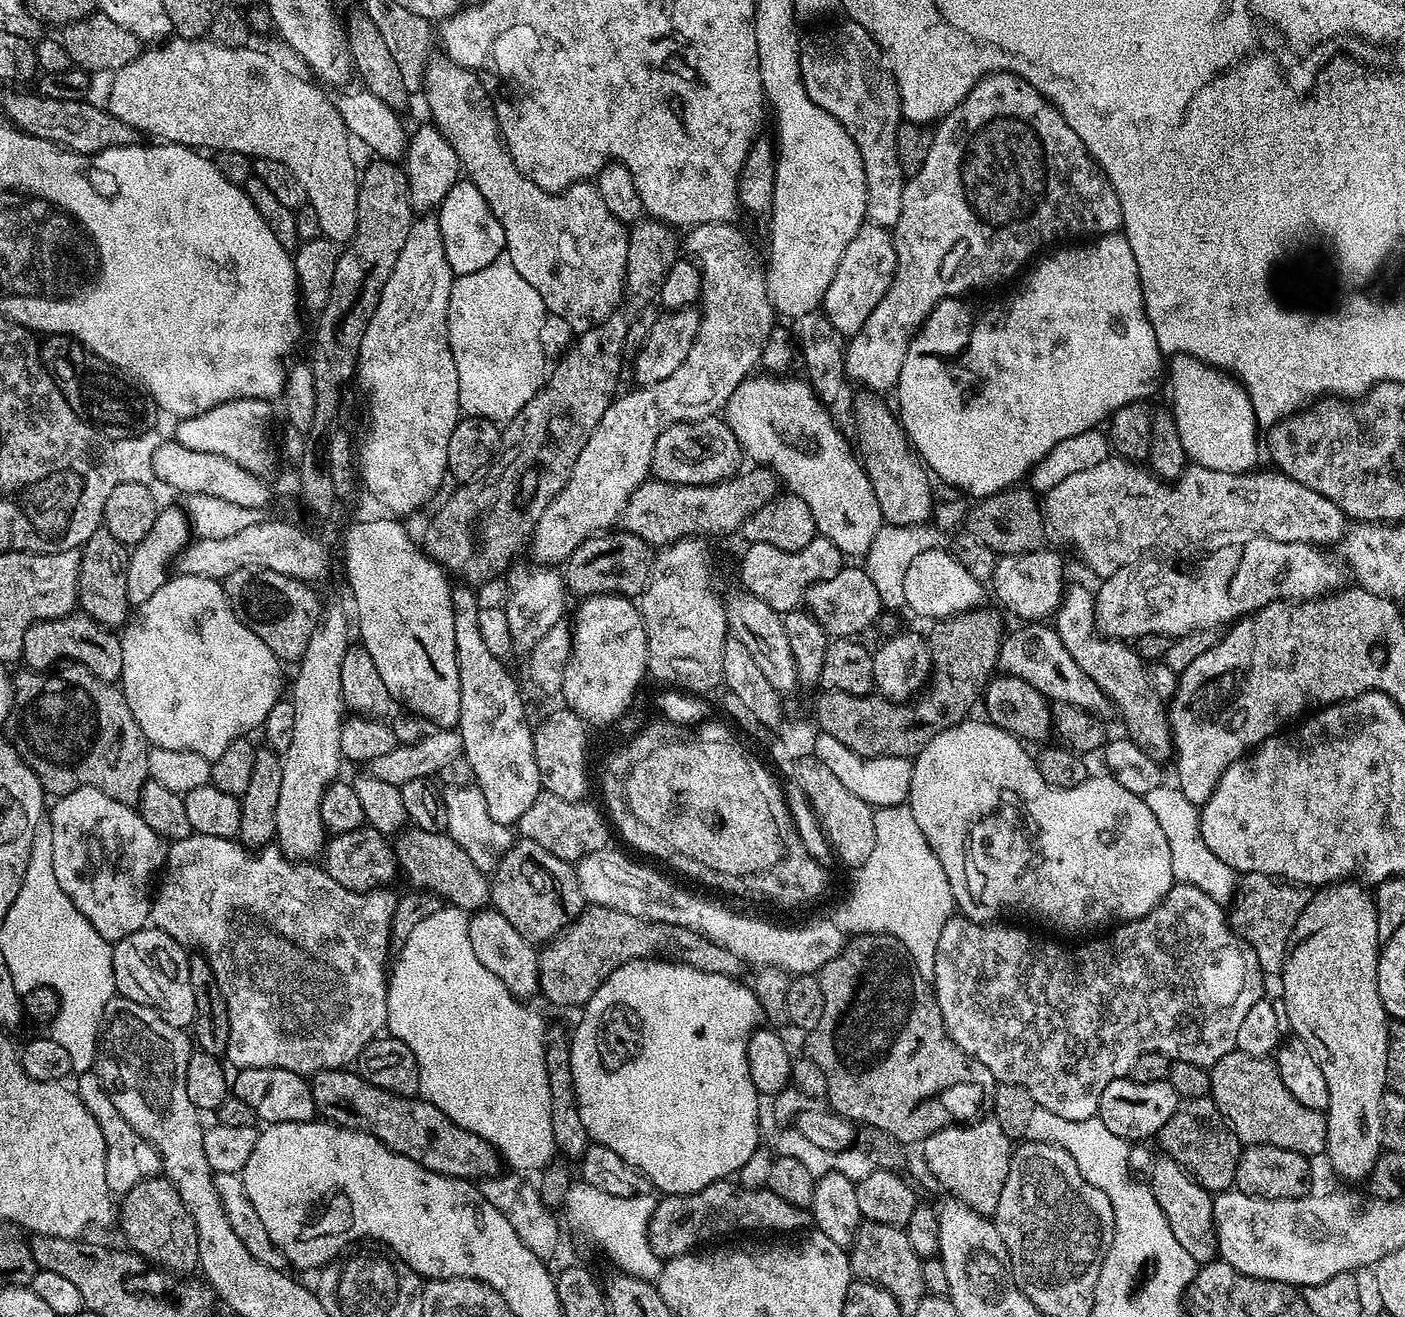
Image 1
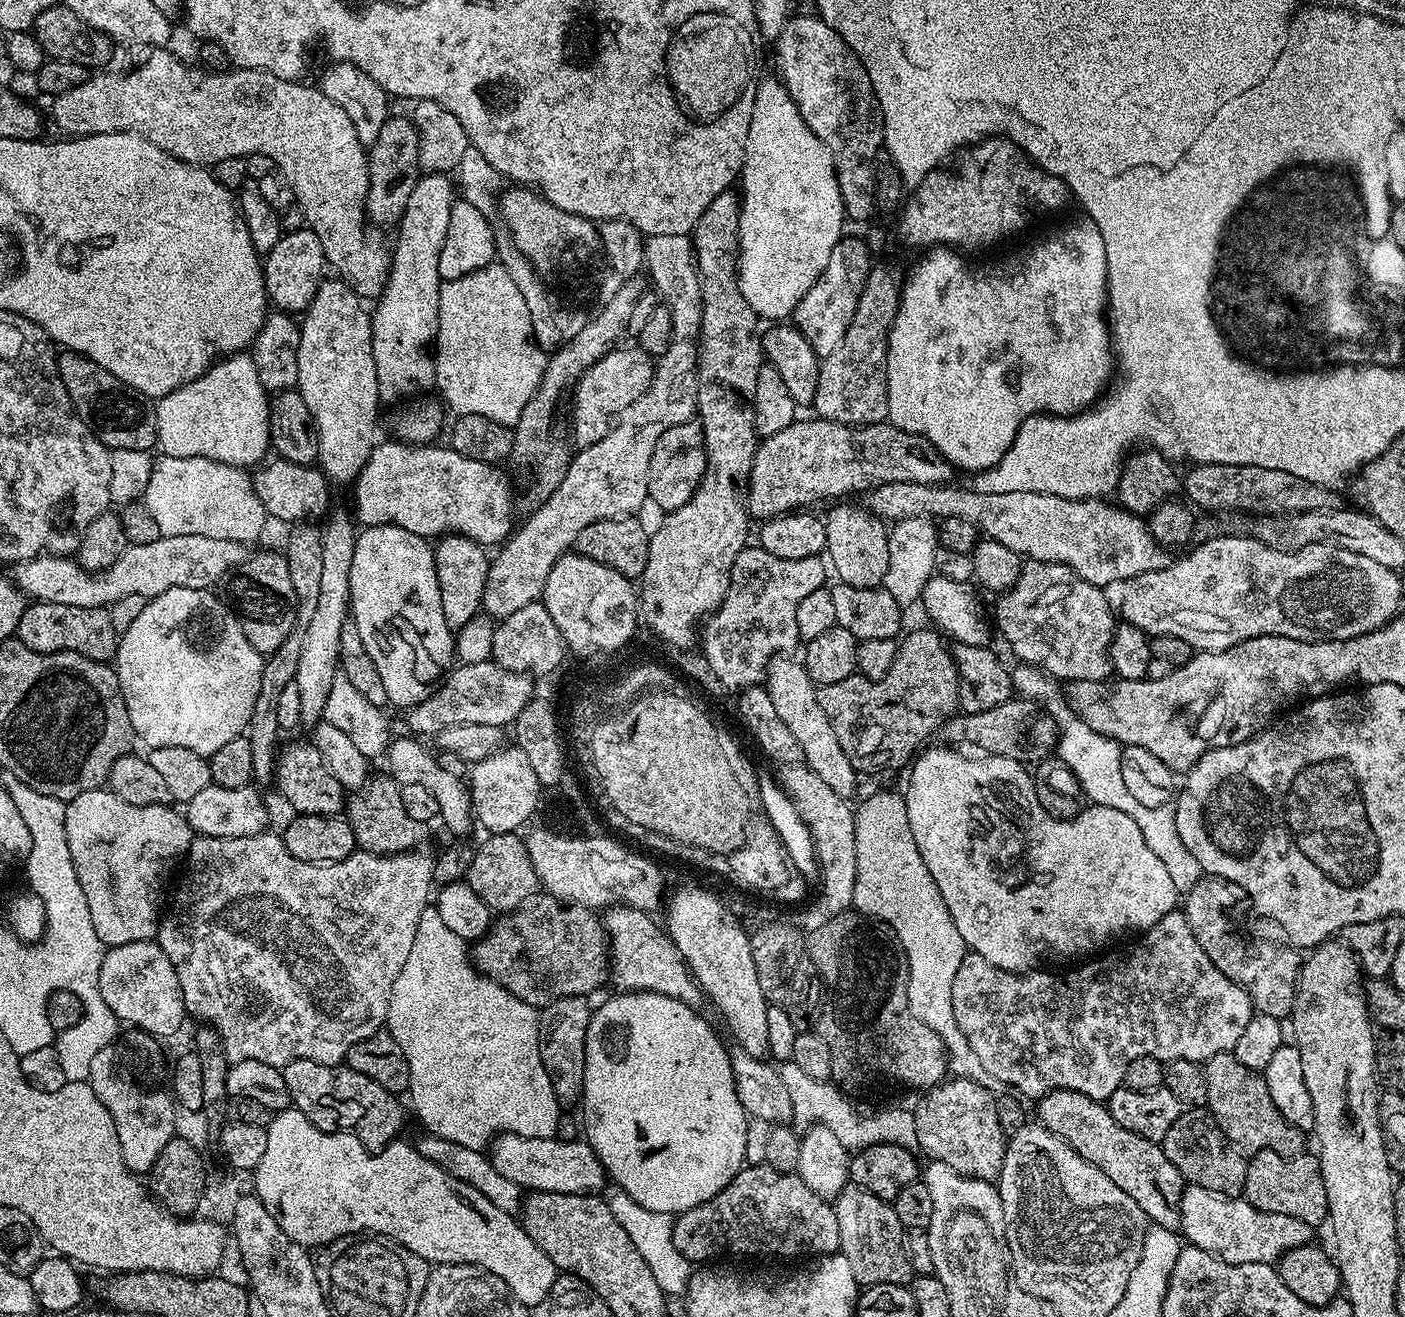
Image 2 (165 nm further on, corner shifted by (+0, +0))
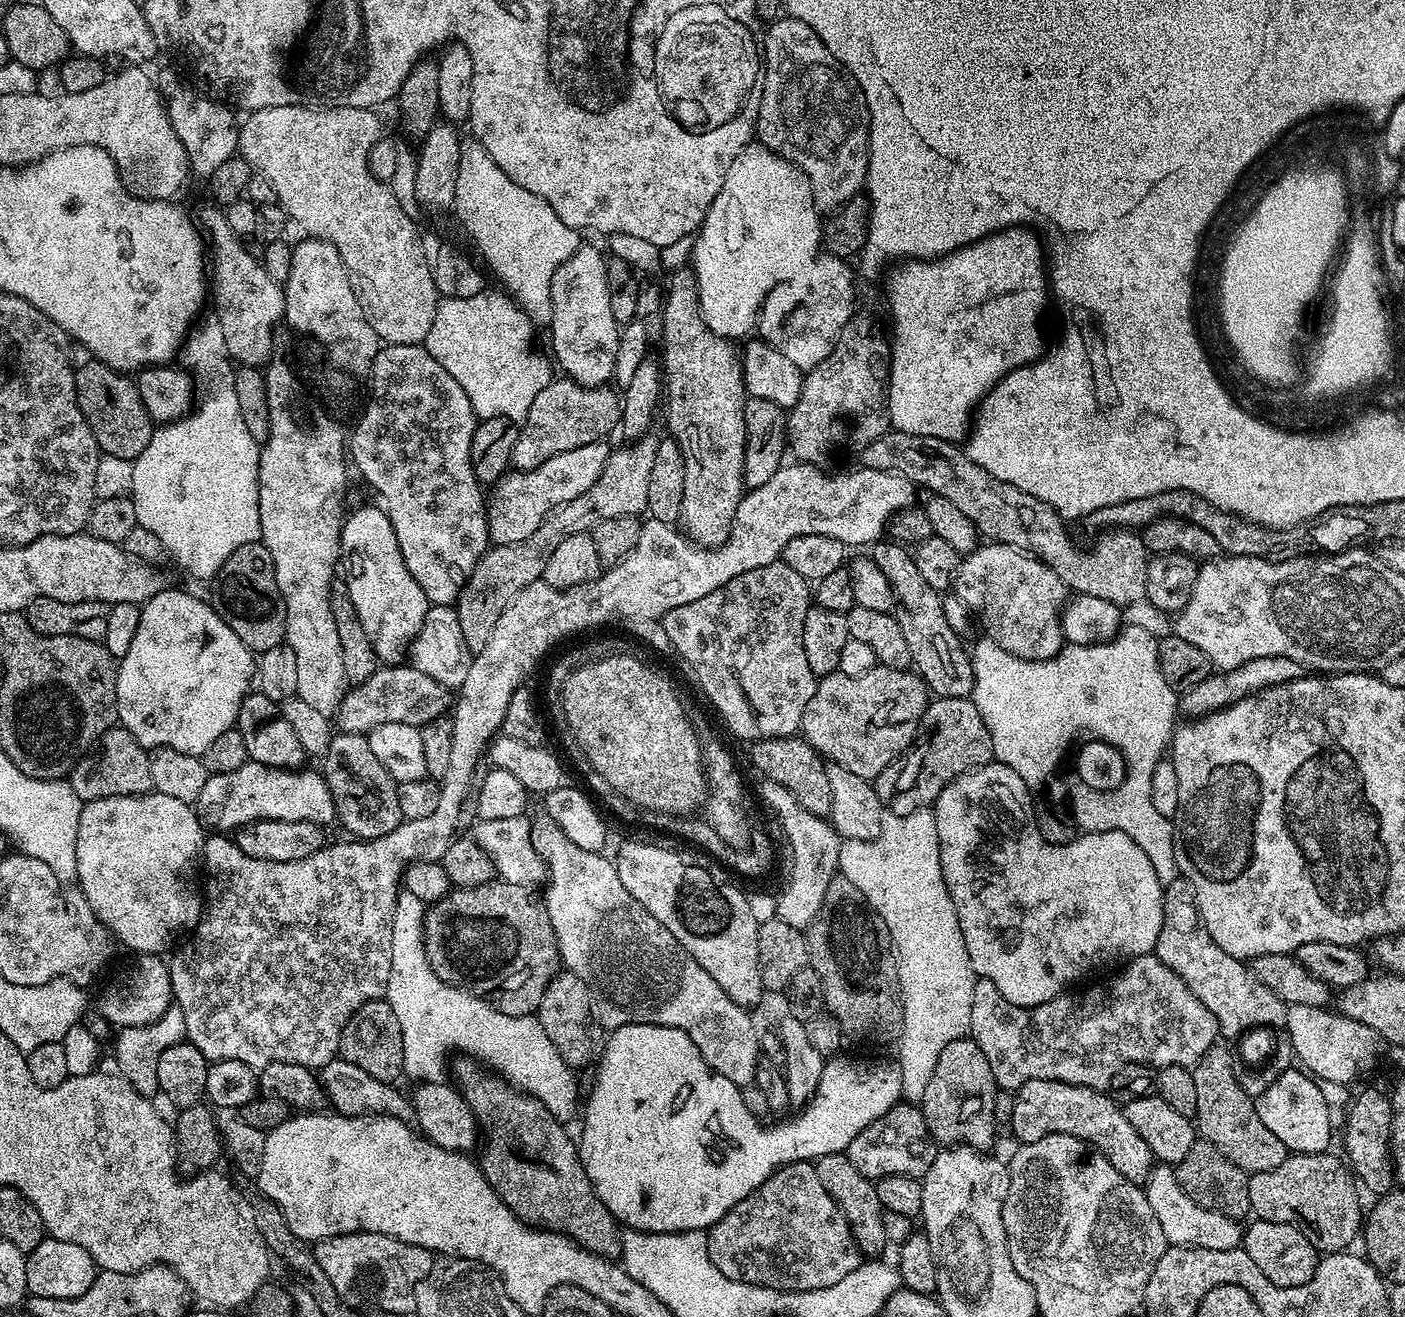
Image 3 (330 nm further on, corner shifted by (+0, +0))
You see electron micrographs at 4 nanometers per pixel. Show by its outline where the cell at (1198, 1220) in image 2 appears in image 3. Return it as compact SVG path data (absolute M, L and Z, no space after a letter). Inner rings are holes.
M1157 1163L1142 1187L1150 1202L1150 1210L1154 1210L1154 1218L1158 1218L1158 1226L1162 1226L1162 1234L1169 1245L1202 1250L1241 1247L1241 1221L1214 1210L1206 1210L1206 1206L1198 1206L1198 1202L1194 1202L1194 1198L1190 1198L1190 1194L1186 1194L1186 1190L1182 1190L1182 1186L1176 1181L1173 1165Z

